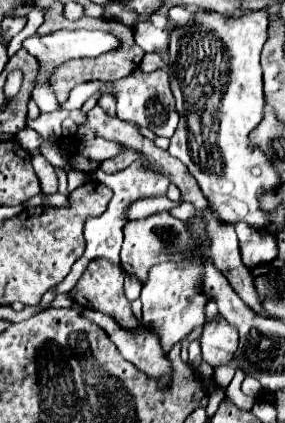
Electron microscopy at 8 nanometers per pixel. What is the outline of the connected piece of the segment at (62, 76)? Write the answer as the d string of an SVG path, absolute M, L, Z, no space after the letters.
M100 19L96 21L96 27L98 29L106 29L110 33L116 33L116 37L120 37L120 47L110 51L110 53L104 53L100 57L94 57L94 59L72 59L72 61L66 61L64 65L60 65L60 69L56 69L56 73L52 73L50 77L50 87L58 99L58 103L64 103L68 99L68 93L72 87L76 87L78 83L84 83L84 81L92 81L92 79L104 79L104 81L116 81L116 79L122 79L126 75L130 75L134 69L138 69L140 61L142 61L142 55L144 51L134 43L134 33L132 33L132 27L126 27L118 21L108 21L108 19Z

